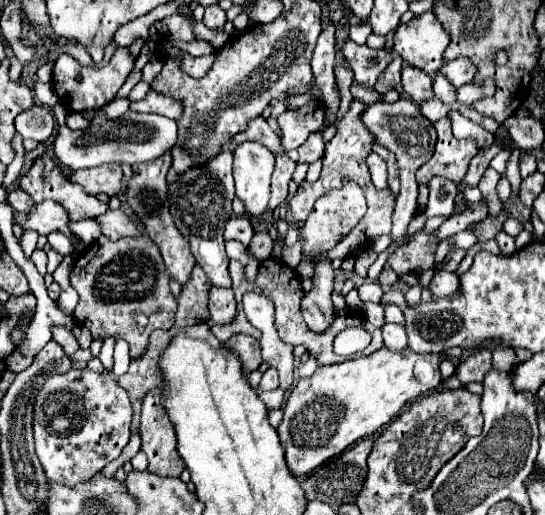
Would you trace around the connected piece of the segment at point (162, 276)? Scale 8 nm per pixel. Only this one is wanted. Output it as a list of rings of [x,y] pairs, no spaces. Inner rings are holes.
[[[99,236],[73,264],[71,286],[79,294],[79,306],[73,316],[77,324],[91,330],[93,338],[123,338],[131,346],[131,358],[139,358],[147,350],[149,334],[157,328],[169,330],[175,322],[177,300],[169,290],[169,274],[159,254],[159,248],[147,236],[127,236],[111,242]],[[141,310],[149,316],[143,334],[135,330],[133,312]]]

